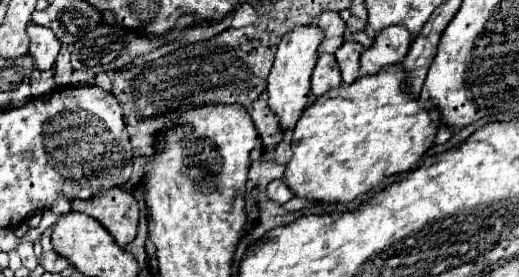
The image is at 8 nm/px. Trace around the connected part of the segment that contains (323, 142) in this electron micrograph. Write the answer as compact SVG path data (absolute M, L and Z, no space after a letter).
M401 65L381 69L375 75L359 77L355 83L339 87L329 95L317 97L317 101L303 111L293 131L293 159L285 167L285 183L295 197L309 197L319 203L349 205L379 185L385 177L411 169L435 139L439 115L431 105L417 105L417 101L403 89Z

